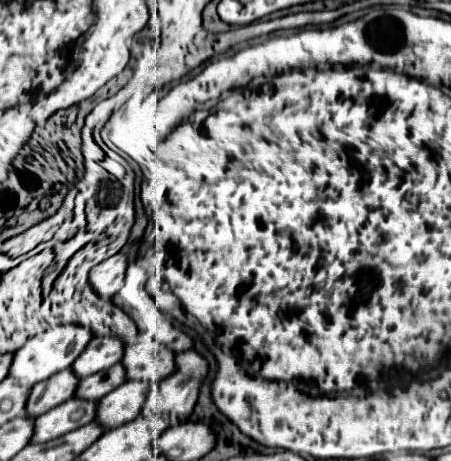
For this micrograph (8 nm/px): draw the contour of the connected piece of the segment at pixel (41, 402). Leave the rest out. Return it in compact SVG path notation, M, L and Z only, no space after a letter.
M69 368L65 372L57 372L57 376L51 376L49 380L43 380L41 384L35 384L25 406L27 418L35 420L37 416L49 412L51 408L67 402L73 396L75 386L77 378Z

